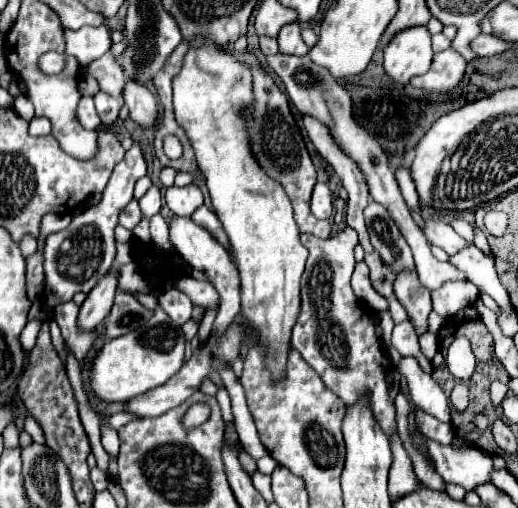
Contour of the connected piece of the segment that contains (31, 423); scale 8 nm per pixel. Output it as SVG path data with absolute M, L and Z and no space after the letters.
M27 416L27 418L25 418L25 432L29 432L29 434L33 436L33 442L37 442L37 444L45 444L43 428L41 428L41 424L39 424L33 416Z

